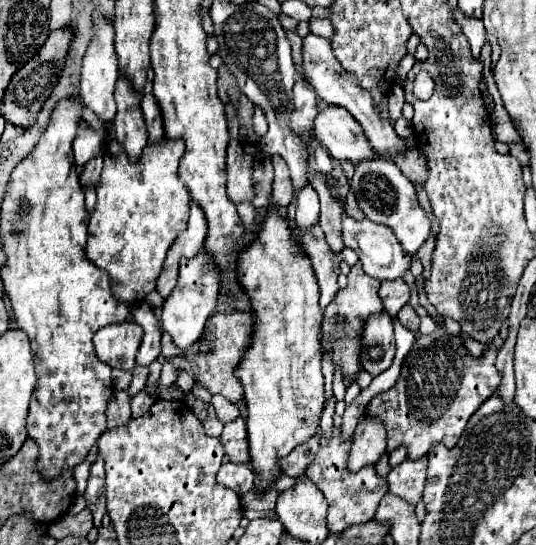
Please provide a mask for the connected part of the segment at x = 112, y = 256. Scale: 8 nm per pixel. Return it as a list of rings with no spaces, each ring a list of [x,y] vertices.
[[[108,125],[106,131],[104,169],[96,185],[98,203],[90,215],[86,257],[110,275],[114,297],[134,305],[156,289],[156,279],[170,245],[188,225],[188,189],[178,179],[178,161],[184,155],[184,141],[164,139],[146,145],[140,159],[132,163],[124,147],[116,141],[114,125]]]

